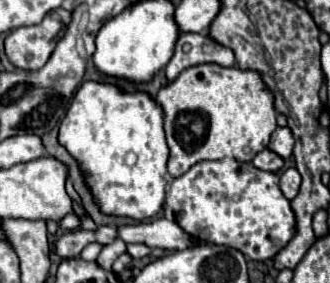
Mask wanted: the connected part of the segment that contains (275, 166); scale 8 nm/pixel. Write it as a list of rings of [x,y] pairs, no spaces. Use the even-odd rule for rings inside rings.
[[[262,150],[254,160],[252,164],[260,170],[270,170],[270,172],[280,172],[284,168],[284,160],[278,158],[278,154],[274,154],[272,150]]]

